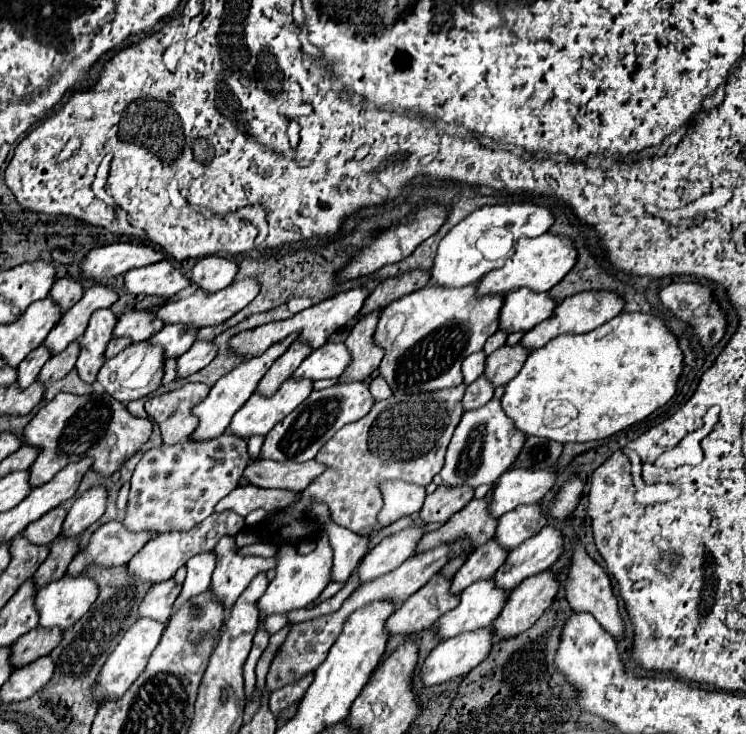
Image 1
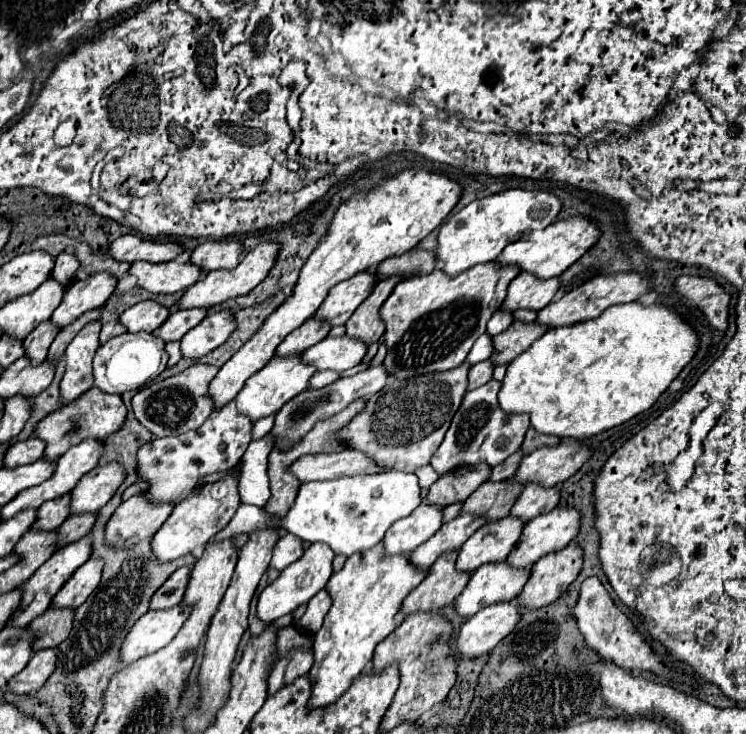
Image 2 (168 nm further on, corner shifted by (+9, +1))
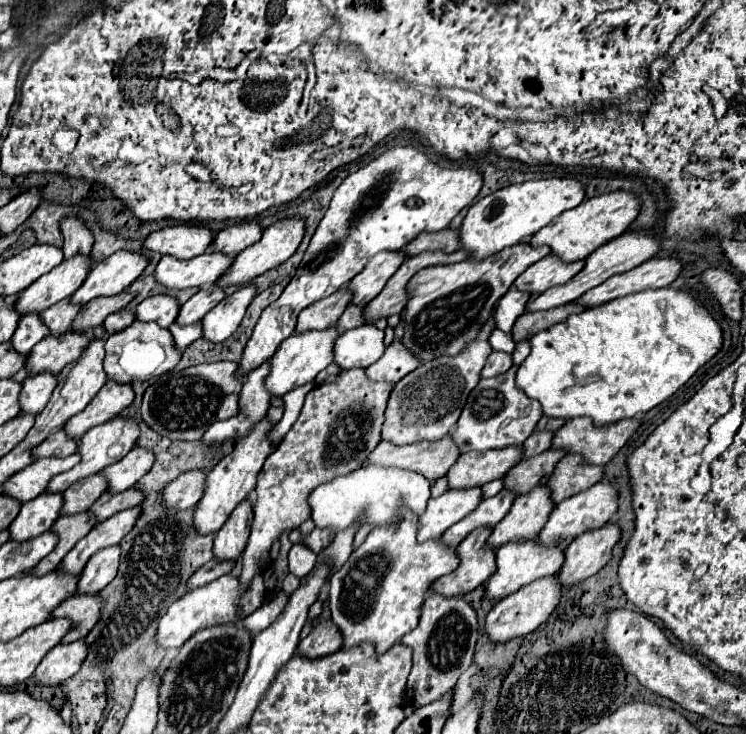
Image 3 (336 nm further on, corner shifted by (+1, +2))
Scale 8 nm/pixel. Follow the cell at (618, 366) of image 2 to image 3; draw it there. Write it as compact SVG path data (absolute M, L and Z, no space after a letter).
M672 287L648 289L606 305L584 309L566 321L536 333L530 339L532 351L518 367L516 387L530 399L540 401L544 415L550 419L590 417L596 427L630 419L674 395L706 361L722 347L722 331L712 315L684 291Z

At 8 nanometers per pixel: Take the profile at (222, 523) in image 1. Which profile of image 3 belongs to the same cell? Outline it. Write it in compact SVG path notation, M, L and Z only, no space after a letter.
M262 419L248 437L244 437L242 441L238 441L234 445L232 453L228 453L216 467L206 471L204 493L202 493L200 501L196 503L194 517L192 517L192 527L196 529L198 535L216 533L226 523L230 513L238 507L238 503L242 503L248 497L248 493L254 489L256 477L258 477L266 457L274 451L274 445L266 439L266 433L270 427L272 427L272 423L268 423L268 419Z

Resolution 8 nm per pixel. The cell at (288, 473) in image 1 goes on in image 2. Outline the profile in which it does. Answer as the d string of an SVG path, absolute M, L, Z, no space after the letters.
M346 448L334 454L302 456L298 458L298 462L294 462L290 470L292 474L298 476L300 482L310 482L310 480L334 480L354 474L378 474L384 468L378 466L378 462L368 454L362 454L356 448Z

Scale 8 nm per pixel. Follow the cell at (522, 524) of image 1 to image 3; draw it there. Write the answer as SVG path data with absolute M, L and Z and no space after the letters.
M566 455L554 467L554 473L546 481L546 487L550 489L552 501L562 503L572 495L590 489L594 483L600 481L600 477L602 477L602 467L584 465L582 457L578 455Z

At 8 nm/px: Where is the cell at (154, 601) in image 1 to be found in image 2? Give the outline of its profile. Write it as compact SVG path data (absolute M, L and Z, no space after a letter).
M188 566L178 568L178 570L170 576L170 580L164 582L164 586L158 590L158 594L154 594L154 598L152 598L152 608L154 608L154 610L164 610L164 608L170 608L170 606L174 606L174 604L180 604L184 592L186 592L188 580L190 580L190 568L188 568Z

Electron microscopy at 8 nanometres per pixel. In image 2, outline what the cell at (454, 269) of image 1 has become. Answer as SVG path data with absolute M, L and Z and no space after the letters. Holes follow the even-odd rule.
M504 190L498 194L484 196L480 200L470 202L460 212L448 218L442 224L438 234L438 250L436 258L444 264L444 272L454 276L462 270L468 270L476 264L486 264L496 260L502 250L522 238L524 234L532 232L532 228L546 228L552 224L562 208L562 200L546 190ZM534 222L534 226L532 226Z

